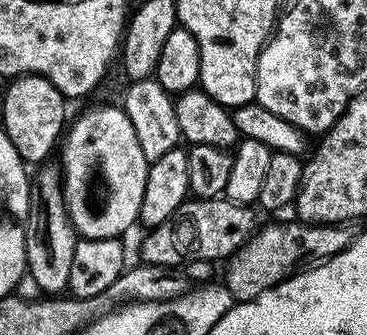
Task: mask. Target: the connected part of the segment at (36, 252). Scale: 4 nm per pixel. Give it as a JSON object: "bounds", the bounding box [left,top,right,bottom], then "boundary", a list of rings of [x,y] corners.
{"bounds":[25,161,79,293],"boundary":[[[46,161],[36,171],[29,201],[29,222],[25,229],[25,266],[28,278],[35,281],[38,292],[61,293],[69,286],[71,257],[75,257],[79,236],[65,204],[65,185],[60,166]]]}

